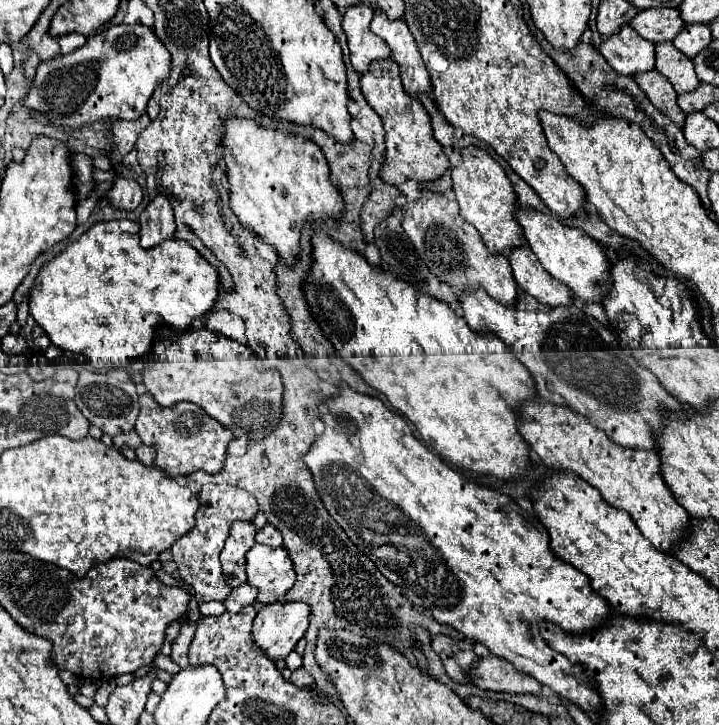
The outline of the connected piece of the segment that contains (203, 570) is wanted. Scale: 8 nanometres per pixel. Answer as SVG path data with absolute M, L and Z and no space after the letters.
M217 483L203 485L203 489L199 493L199 501L201 501L201 507L195 515L195 527L173 543L171 553L173 553L173 559L177 563L179 577L193 587L195 599L199 603L203 603L203 601L225 601L231 587L225 585L225 579L221 577L219 553L221 553L223 543L229 535L229 525L237 519L251 521L257 515L259 507L257 507L257 501L251 493L241 491L239 487L217 485Z

